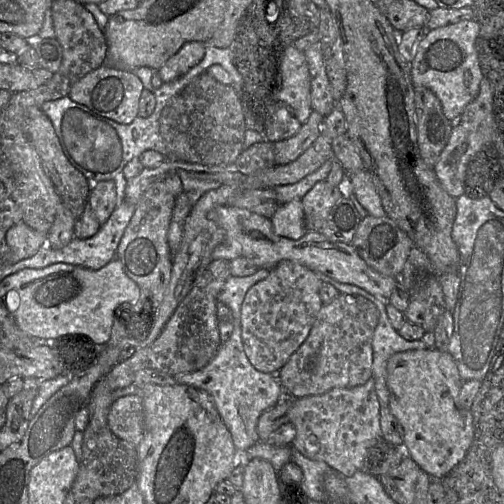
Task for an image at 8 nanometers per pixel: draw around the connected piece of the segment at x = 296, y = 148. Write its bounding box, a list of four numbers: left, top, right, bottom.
[274,111,324,163]

